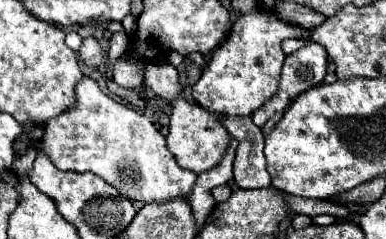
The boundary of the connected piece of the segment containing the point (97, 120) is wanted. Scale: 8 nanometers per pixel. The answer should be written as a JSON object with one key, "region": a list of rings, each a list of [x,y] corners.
{"region":[[[93,78],[81,80],[75,94],[77,104],[45,124],[45,134],[39,146],[59,170],[93,172],[113,188],[119,188],[125,198],[141,204],[189,196],[197,174],[179,168],[163,134],[147,116],[111,100],[101,92]]]}

